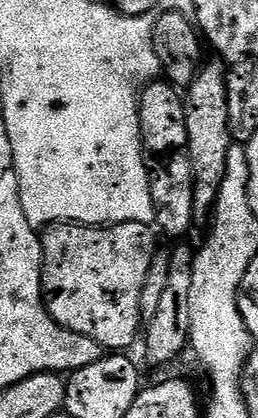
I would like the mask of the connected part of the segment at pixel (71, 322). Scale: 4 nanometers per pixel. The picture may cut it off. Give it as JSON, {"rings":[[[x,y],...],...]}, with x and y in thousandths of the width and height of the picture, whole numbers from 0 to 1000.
{"rings":[[[492,531],[419,541],[326,536],[194,536],[155,557],[159,569],[159,696],[174,737],[229,780],[310,804],[353,809],[407,837],[484,837],[496,823],[535,821],[550,782],[539,713],[554,703],[554,675],[570,675],[570,646],[601,610],[597,548],[570,536]]]}

